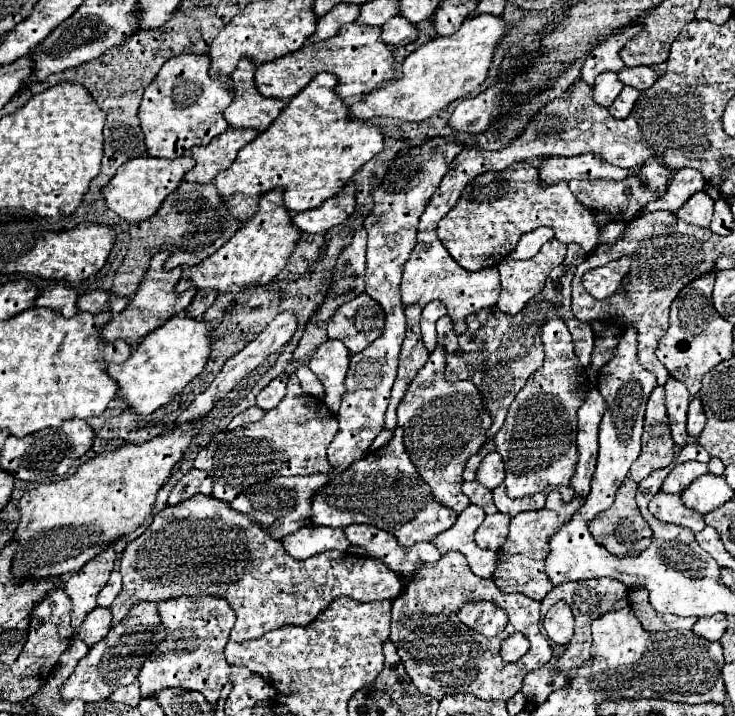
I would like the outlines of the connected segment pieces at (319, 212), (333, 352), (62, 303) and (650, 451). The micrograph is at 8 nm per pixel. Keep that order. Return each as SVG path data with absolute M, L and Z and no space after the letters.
M351 183L351 193L347 191L347 187L329 197L329 201L325 201L323 205L305 211L305 213L297 213L293 217L293 225L303 231L303 233L325 233L327 229L343 223L355 209L355 193L353 193L353 183Z
M337 339L325 341L309 361L309 369L319 377L319 381L325 387L323 403L333 413L337 413L341 397L345 393L343 379L345 379L347 367L349 367L349 349Z
M53 285L53 287L45 289L35 299L35 305L57 309L57 311L65 313L65 317L73 317L77 313L75 301L77 301L77 291L75 289L69 289L69 287L63 287L63 285Z
M655 387L647 411L645 411L645 431L643 431L643 449L639 459L629 469L629 479L639 483L651 471L667 467L673 461L675 445L671 439L667 409L665 409L665 389Z

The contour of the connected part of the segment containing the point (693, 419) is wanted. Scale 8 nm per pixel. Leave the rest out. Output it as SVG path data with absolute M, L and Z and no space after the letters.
M695 397L689 403L689 421L687 421L687 433L689 437L699 437L701 431L705 427L705 413L703 413L703 405L701 399Z

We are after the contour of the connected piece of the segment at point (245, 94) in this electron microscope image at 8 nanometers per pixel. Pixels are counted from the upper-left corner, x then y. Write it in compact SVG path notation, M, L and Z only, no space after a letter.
M243 59L231 75L233 81L233 103L225 109L225 121L237 129L269 129L271 121L281 113L285 103L281 99L261 97L253 81L255 65Z

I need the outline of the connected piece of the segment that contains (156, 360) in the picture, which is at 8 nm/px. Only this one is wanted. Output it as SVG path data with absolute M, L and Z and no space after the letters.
M173 317L159 329L151 331L131 353L125 363L109 363L107 373L117 383L117 397L123 399L137 415L149 415L169 403L181 389L197 377L211 351L211 323L189 317Z

